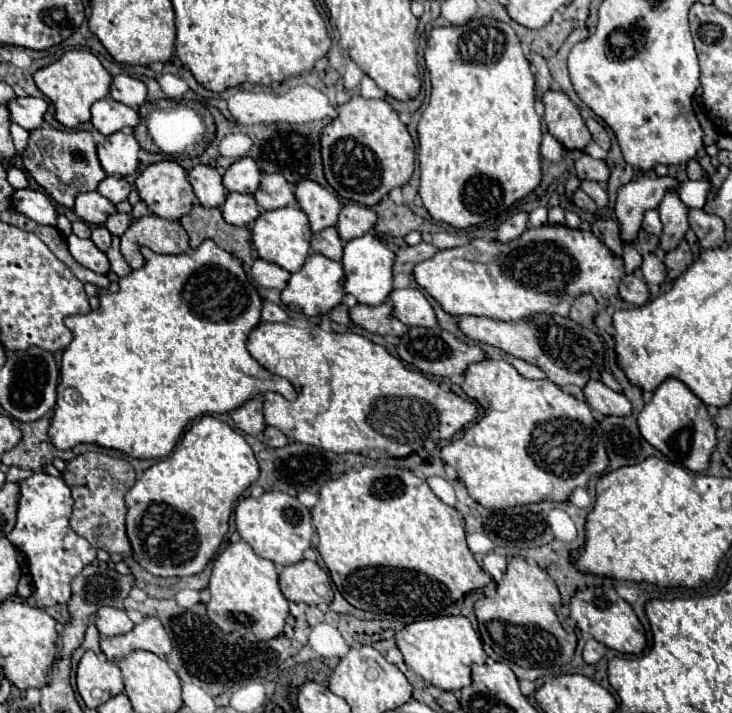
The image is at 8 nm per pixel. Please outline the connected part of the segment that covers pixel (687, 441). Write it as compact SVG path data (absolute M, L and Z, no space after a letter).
M670 377L656 387L650 403L638 415L638 427L642 437L672 463L696 473L708 469L710 455L716 447L716 425L706 405L682 381Z

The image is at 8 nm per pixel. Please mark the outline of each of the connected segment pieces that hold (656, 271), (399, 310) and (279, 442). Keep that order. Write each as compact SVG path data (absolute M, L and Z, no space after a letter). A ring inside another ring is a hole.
M648 255L642 263L642 273L644 273L644 281L648 285L662 285L666 279L666 267L662 263L662 259L658 259L658 255Z
M394 289L390 295L394 317L408 327L434 327L436 315L420 289Z
M266 427L264 435L262 435L262 441L268 447L284 447L284 445L288 445L288 437L282 431L278 431L276 427Z

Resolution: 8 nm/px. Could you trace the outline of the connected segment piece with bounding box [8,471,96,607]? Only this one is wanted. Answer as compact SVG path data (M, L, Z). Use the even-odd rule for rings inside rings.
M42 471L20 481L20 505L18 521L8 541L20 549L30 567L34 601L42 607L64 605L72 597L72 579L96 559L96 547L92 547L84 537L72 531L68 519L72 513L72 493L62 477L52 477Z

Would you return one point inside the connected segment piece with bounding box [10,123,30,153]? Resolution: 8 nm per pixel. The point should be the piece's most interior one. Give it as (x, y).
(20, 136)

